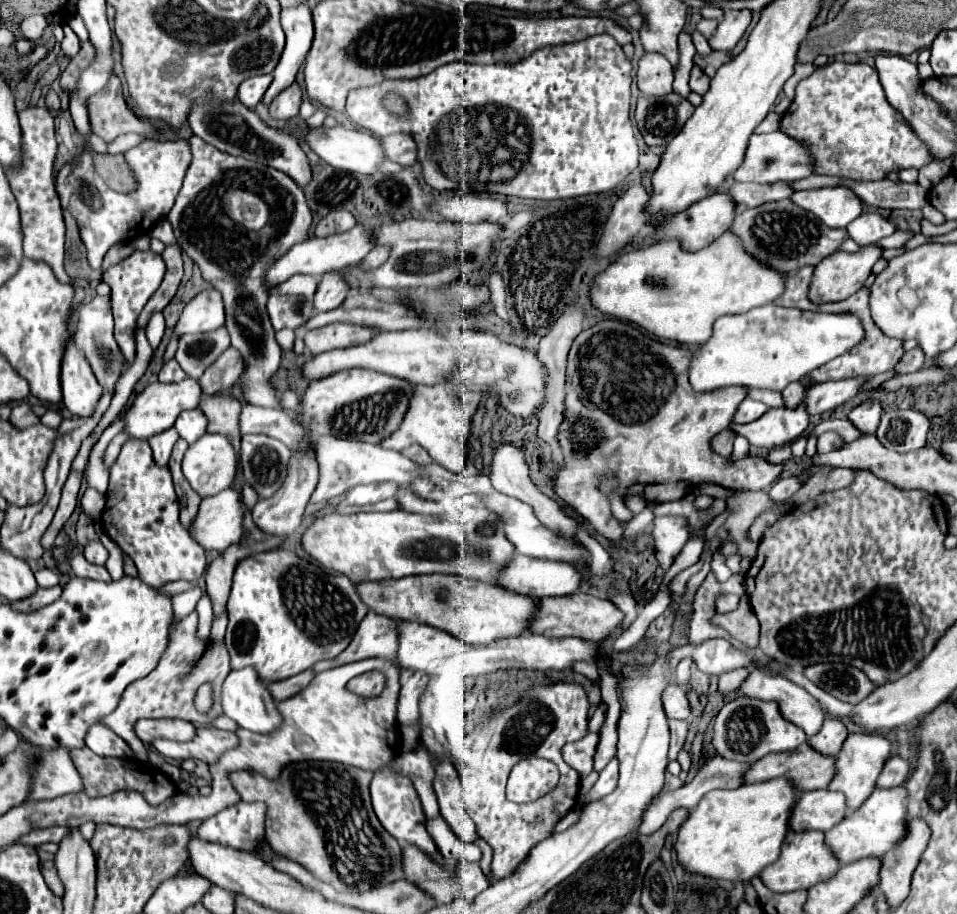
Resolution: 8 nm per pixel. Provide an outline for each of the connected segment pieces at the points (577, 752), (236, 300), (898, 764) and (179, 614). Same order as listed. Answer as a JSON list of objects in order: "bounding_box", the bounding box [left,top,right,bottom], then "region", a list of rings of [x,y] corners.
[{"bounding_box":[563,733,599,776],"region":[[[588,733],[585,738],[565,744],[563,746],[563,758],[565,762],[577,770],[581,776],[587,776],[593,770],[593,754],[595,754],[595,746],[599,742],[599,733]]]},{"bounding_box":[167,134,311,410],"region":[[[195,134],[187,142],[193,158],[167,218],[181,250],[199,264],[203,278],[223,296],[231,346],[239,350],[245,362],[235,386],[241,390],[245,402],[283,410],[281,398],[271,384],[281,366],[281,348],[265,310],[267,286],[263,286],[263,276],[279,254],[307,238],[311,210],[299,184],[285,172],[223,154]]]},{"bounding_box":[877,756,915,788],"region":[[[893,756],[887,760],[879,780],[877,780],[877,786],[883,786],[883,788],[891,788],[891,786],[899,786],[903,782],[907,782],[907,778],[911,776],[911,772],[915,770],[915,764],[909,762],[909,760],[903,760],[899,756]]]},{"bounding_box":[171,586,203,618],"region":[[[193,586],[193,588],[185,590],[185,592],[175,594],[175,596],[171,598],[173,610],[175,610],[175,618],[183,618],[183,616],[191,614],[191,612],[195,610],[197,602],[201,600],[201,596],[203,596],[203,590],[201,590],[199,586]]]}]

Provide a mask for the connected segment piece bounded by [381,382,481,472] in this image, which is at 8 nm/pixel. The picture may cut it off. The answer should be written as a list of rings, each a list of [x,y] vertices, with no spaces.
[[[443,382],[437,386],[417,386],[415,396],[411,398],[409,410],[405,414],[405,420],[399,428],[399,432],[391,434],[389,440],[383,440],[383,448],[403,450],[407,444],[419,444],[423,446],[433,462],[441,464],[443,468],[451,472],[461,472],[467,460],[467,436],[471,428],[471,418],[477,410],[477,404],[481,400],[479,392],[459,392],[453,394],[453,384]]]

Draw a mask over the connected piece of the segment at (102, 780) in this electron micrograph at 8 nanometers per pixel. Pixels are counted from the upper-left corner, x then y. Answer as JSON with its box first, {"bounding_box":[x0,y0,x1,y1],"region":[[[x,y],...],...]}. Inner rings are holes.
{"bounding_box":[71,748,175,804],"region":[[[79,748],[79,750],[71,750],[71,760],[77,768],[77,772],[83,778],[85,784],[85,792],[91,792],[91,796],[107,796],[113,794],[117,790],[127,790],[127,782],[129,782],[129,790],[141,790],[141,796],[149,802],[149,804],[161,804],[163,800],[167,800],[173,792],[175,792],[175,784],[169,776],[165,776],[159,768],[151,766],[151,764],[143,764],[143,762],[135,762],[131,758],[101,758],[97,754],[93,754],[89,748]]]}

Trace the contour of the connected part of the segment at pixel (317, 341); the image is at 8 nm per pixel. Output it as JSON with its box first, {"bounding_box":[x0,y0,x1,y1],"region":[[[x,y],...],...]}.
{"bounding_box":[305,322,379,354],"region":[[[333,322],[323,328],[315,328],[305,332],[305,346],[311,354],[321,354],[335,348],[347,348],[357,346],[367,340],[371,340],[379,330],[347,324],[347,322]]]}

